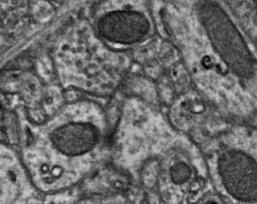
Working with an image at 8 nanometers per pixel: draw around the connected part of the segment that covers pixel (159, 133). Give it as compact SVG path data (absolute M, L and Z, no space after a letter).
M128 95L122 105L121 116L115 131L111 135L111 165L130 178L130 184L142 186L141 169L152 158L160 159L170 150L183 151L195 168L196 175L204 180L209 177L209 170L199 145L188 134L175 129L166 116L164 108L156 108L142 98Z

